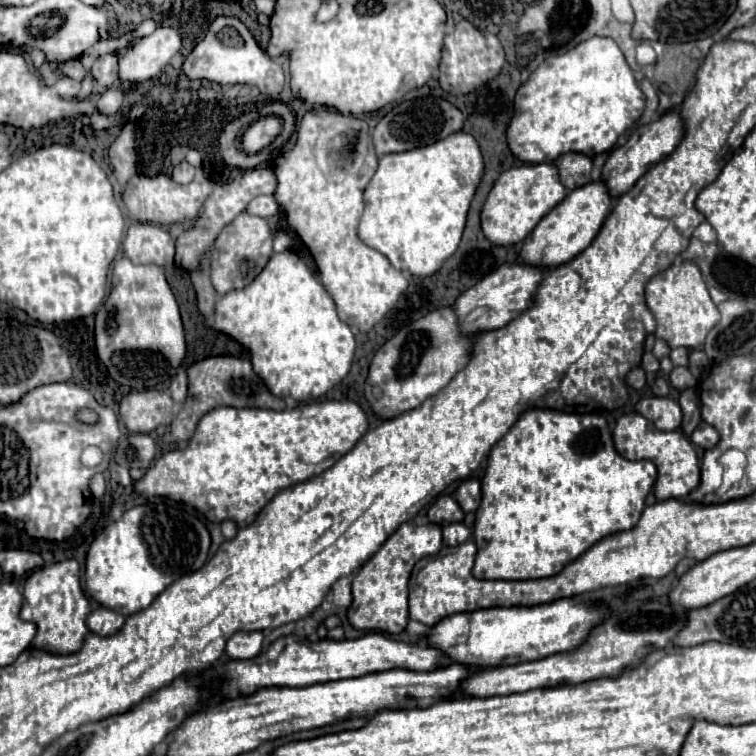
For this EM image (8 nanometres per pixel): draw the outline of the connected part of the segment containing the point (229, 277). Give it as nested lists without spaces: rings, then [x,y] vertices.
[[[241,213],[229,223],[219,237],[215,239],[211,251],[211,283],[219,295],[225,295],[233,289],[247,287],[267,265],[273,255],[273,235],[263,217],[253,217],[249,213]]]

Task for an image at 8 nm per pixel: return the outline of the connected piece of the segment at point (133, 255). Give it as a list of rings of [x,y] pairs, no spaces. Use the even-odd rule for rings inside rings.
[[[133,223],[127,229],[127,237],[123,241],[123,253],[133,263],[143,265],[173,265],[175,257],[175,241],[167,233],[165,227],[153,223]]]

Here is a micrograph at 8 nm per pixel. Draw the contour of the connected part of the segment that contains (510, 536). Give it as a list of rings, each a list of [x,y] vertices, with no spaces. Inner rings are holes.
[[[549,409],[525,411],[525,415],[517,419],[517,423],[509,429],[509,433],[493,445],[493,451],[489,453],[489,459],[487,459],[487,469],[481,481],[483,497],[481,497],[479,509],[475,511],[475,525],[473,525],[473,537],[477,545],[473,575],[477,579],[541,579],[541,577],[557,575],[569,561],[583,555],[599,539],[619,531],[633,529],[641,517],[641,511],[645,507],[645,497],[653,489],[655,479],[657,479],[657,467],[651,461],[629,461],[615,451],[613,439],[603,415],[591,415],[591,413],[575,415],[575,413],[561,413],[561,411],[549,411]]]

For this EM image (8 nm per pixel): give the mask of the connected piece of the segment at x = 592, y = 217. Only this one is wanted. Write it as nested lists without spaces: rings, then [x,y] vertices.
[[[603,181],[589,183],[571,191],[555,209],[551,209],[531,235],[523,241],[519,257],[523,263],[541,263],[541,267],[557,267],[579,255],[595,239],[605,217],[611,211],[611,195]]]

